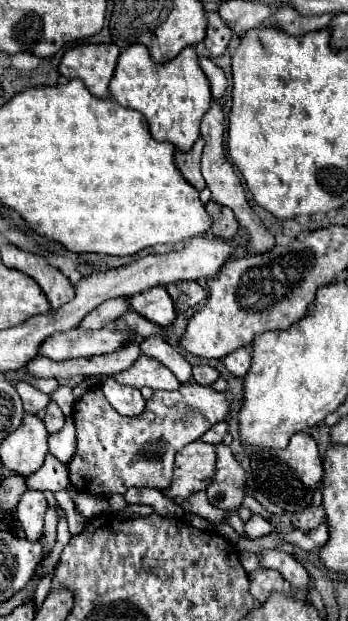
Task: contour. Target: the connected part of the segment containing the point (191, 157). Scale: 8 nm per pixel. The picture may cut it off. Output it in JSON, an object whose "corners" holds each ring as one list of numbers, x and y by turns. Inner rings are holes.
{"corners":[[199,139,195,141,193,149,187,151,187,153,181,153,177,151,175,153,175,163,177,163,177,169,181,171,181,175,193,185,197,187,199,191,205,189,205,179,201,175,201,153,203,153,203,147,205,147,205,141]]}

